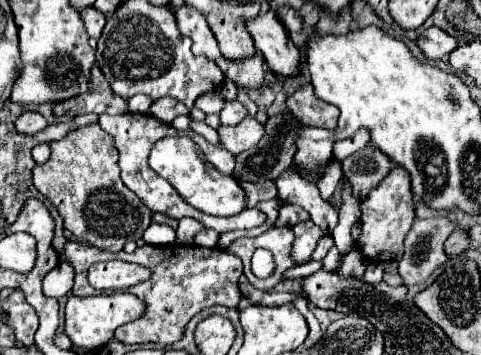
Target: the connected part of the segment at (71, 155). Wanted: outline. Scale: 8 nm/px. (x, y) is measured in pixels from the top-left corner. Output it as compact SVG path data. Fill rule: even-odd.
M99 123L77 127L69 131L63 139L51 141L49 147L51 147L49 161L33 167L33 185L41 195L45 195L57 207L59 215L63 217L65 229L69 229L75 237L91 243L93 247L113 253L121 251L127 241L137 241L143 237L143 231L149 227L151 211L141 203L141 199L137 199L133 191L129 191L121 183L117 165L119 153L115 147L115 139L105 129L101 129Z

